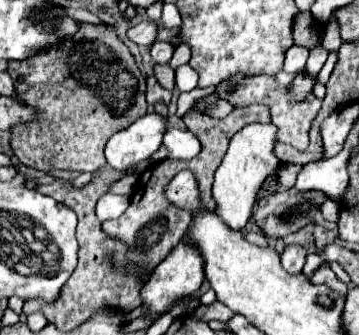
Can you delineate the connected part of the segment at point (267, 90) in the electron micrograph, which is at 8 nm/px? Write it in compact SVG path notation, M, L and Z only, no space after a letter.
M241 74L221 82L215 90L223 100L231 102L233 106L239 106L239 102L245 104L265 104L271 110L271 122L279 128L277 140L285 142L297 150L307 150L309 146L309 124L311 124L311 116L315 116L321 108L321 100L315 98L313 94L309 94L305 98L305 102L295 102L289 94L285 86L277 86L273 76L251 76L251 78L243 78Z

